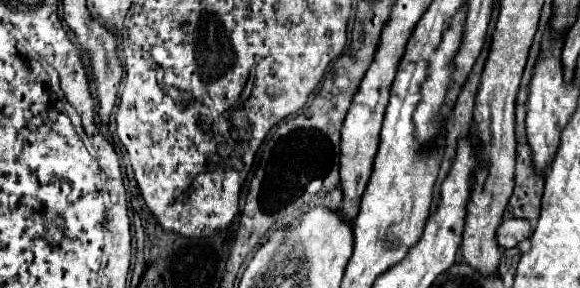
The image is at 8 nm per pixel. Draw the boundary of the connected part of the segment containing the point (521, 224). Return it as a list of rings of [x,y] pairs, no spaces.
[[[503,220],[497,228],[497,244],[501,248],[515,248],[523,238],[529,236],[529,222],[527,220]]]

